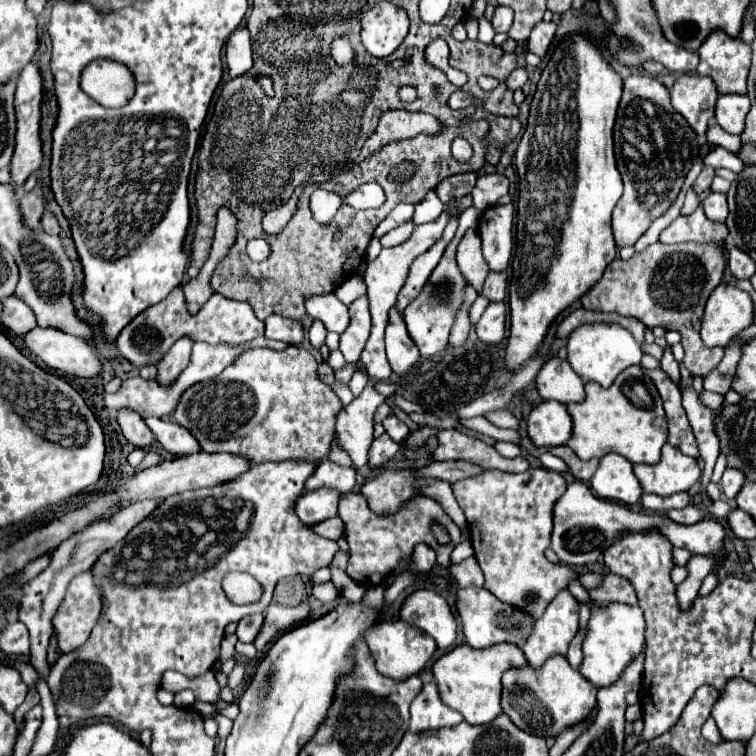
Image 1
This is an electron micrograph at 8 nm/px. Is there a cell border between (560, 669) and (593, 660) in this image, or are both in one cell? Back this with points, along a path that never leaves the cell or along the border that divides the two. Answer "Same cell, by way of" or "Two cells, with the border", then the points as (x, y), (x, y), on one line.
Two cells, with the border (578, 669), (582, 676), (585, 676), (590, 682), (592, 682), (592, 684), (594, 684), (594, 686), (596, 686), (596, 688), (599, 689)

